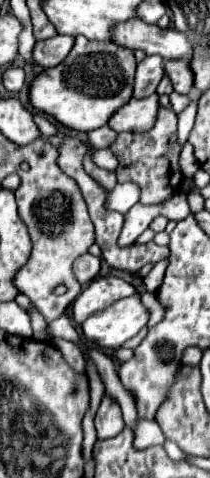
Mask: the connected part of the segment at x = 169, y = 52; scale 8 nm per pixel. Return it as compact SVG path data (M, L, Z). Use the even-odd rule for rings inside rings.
M145 21L121 23L113 29L113 41L121 47L143 49L147 55L159 55L165 61L183 59L191 61L191 43L187 35L171 27L161 29Z

